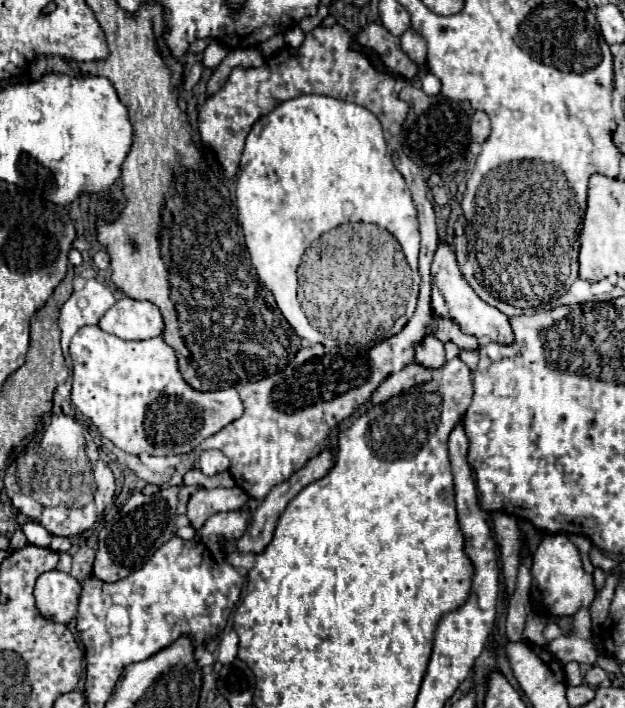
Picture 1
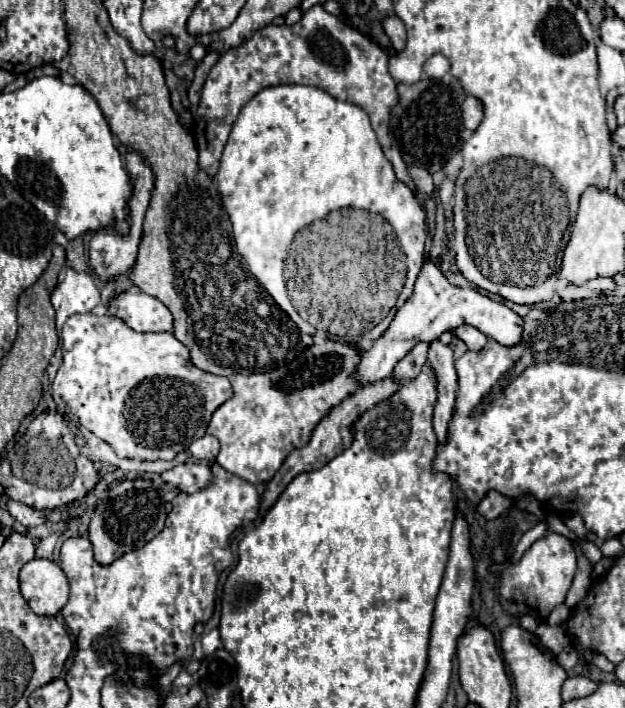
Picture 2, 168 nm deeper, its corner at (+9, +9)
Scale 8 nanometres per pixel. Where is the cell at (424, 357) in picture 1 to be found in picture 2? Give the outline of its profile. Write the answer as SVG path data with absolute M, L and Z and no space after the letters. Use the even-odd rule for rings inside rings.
M417 343L417 345L395 365L393 377L399 379L399 383L405 383L405 381L415 379L415 375L419 375L421 367L423 367L425 361L427 361L427 349L429 349L427 343Z

